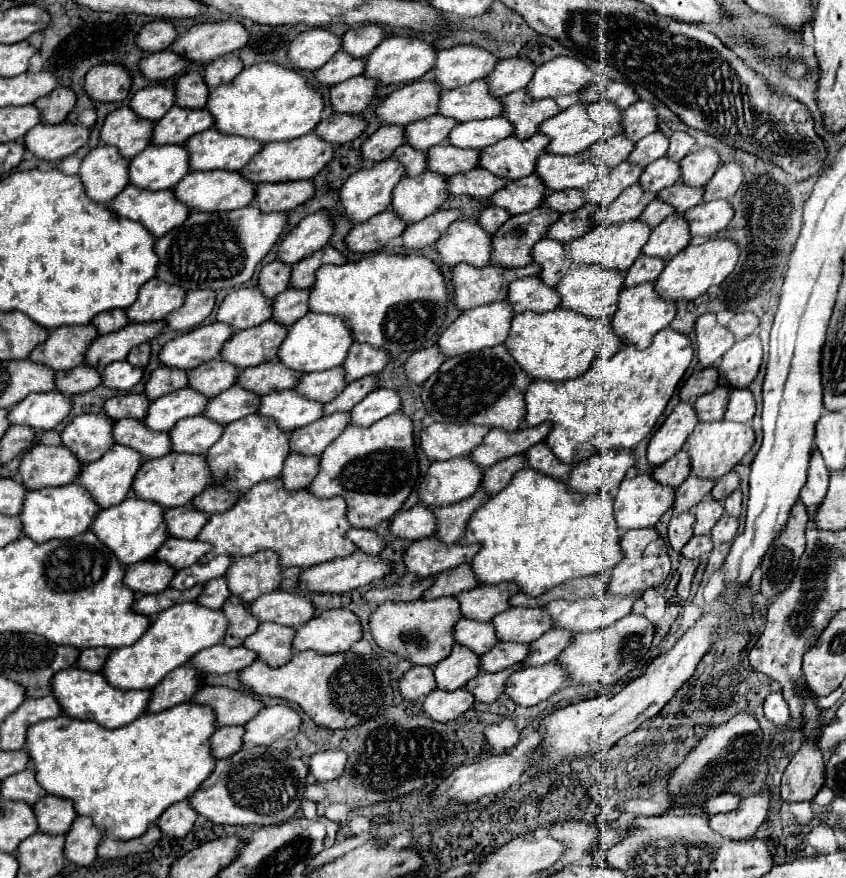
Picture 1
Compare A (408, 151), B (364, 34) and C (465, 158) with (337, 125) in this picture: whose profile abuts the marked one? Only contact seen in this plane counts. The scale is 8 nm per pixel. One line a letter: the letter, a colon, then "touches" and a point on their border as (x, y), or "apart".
A: apart
B: apart
C: apart

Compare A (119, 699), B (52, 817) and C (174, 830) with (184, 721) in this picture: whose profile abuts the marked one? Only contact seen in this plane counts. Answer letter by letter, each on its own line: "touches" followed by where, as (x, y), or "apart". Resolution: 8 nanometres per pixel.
A: touches (101, 724)
B: touches (65, 798)
C: touches (170, 806)

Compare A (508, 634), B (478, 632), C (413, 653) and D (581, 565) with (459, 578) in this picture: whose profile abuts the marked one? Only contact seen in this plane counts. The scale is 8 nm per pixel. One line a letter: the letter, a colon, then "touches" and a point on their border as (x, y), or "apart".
A: apart
B: apart
C: touches (437, 597)
D: touches (474, 575)

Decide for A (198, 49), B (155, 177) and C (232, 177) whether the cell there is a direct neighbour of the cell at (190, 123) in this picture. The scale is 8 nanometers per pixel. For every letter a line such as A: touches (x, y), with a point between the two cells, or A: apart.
A: apart
B: touches (167, 143)
C: apart

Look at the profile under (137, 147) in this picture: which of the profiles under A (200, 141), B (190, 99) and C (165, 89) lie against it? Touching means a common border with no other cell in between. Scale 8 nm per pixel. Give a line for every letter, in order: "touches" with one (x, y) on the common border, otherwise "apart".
A: apart
B: apart
C: touches (139, 116)

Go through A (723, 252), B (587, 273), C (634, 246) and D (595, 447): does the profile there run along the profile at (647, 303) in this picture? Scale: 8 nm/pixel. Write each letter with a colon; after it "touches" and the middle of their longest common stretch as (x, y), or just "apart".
A: touches (663, 297)
B: touches (616, 303)
C: apart
D: touches (651, 341)

